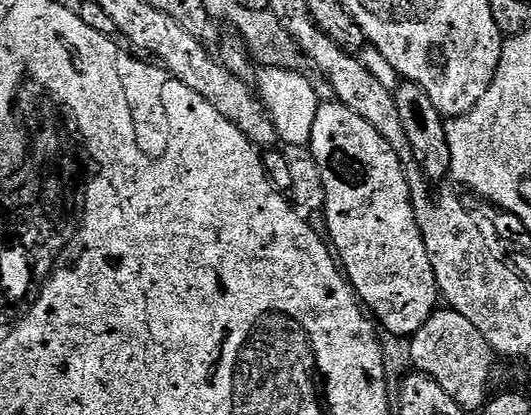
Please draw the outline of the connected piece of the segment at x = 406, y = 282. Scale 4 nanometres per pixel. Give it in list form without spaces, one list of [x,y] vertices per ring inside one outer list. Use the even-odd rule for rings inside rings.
[[[333,99],[319,105],[307,148],[313,154],[315,163],[319,163],[319,171],[323,171],[323,216],[329,224],[327,237],[343,266],[349,284],[379,325],[381,320],[382,330],[385,328],[387,332],[405,337],[404,339],[412,338],[438,308],[439,290],[421,229],[417,226],[417,216],[413,210],[415,198],[409,190],[405,169],[397,158],[400,157],[398,150],[389,145],[387,139],[383,139],[379,131],[371,127],[371,123],[367,123],[363,115]]]

